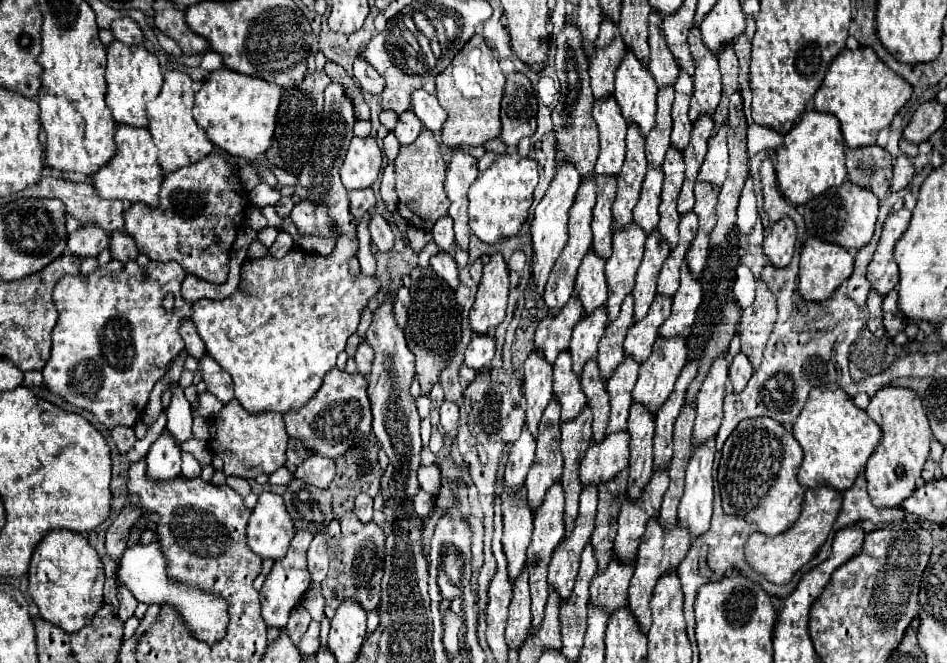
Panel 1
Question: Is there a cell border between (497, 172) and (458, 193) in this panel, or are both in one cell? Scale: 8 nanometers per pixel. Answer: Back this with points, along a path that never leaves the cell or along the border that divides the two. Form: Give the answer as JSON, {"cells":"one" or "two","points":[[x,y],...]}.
{"cells":"two","points":[[471,234],[468,213],[468,191],[470,185],[472,185],[474,179],[476,179],[479,173]]}

